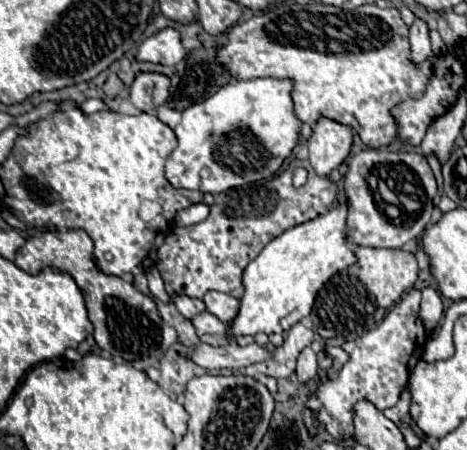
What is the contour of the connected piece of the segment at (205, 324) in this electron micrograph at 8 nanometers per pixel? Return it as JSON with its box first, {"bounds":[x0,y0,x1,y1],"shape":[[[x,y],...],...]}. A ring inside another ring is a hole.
{"bounds":[191,312,233,346],"shape":[[[201,312],[201,314],[193,316],[191,322],[193,322],[195,330],[197,330],[199,340],[205,342],[205,344],[209,344],[209,346],[223,346],[223,344],[233,342],[233,340],[229,340],[229,338],[225,336],[227,324],[221,322],[221,320],[217,320],[217,318],[215,318],[213,314],[209,314],[209,312]]]}

